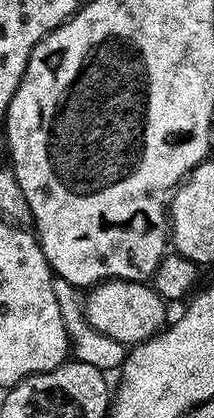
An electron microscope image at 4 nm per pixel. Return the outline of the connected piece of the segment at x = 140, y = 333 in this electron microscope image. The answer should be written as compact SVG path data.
M102 281L87 290L83 306L88 327L125 347L150 340L166 325L166 301L155 292L151 284L143 281Z

